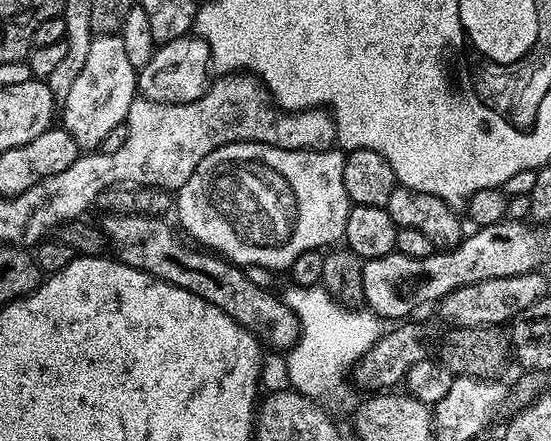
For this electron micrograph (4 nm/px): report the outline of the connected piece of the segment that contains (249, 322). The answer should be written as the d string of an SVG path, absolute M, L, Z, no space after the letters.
M126 214L104 217L101 225L110 241L119 245L118 261L144 270L177 288L185 288L193 292L193 296L201 296L201 300L209 300L211 307L221 308L221 312L241 324L264 347L272 346L275 350L290 352L298 345L301 333L299 318L280 295L279 299L277 295L270 294L270 289L253 284L246 269L236 263L228 262L226 258L206 249L186 246L175 235L176 227L171 227L167 220Z

